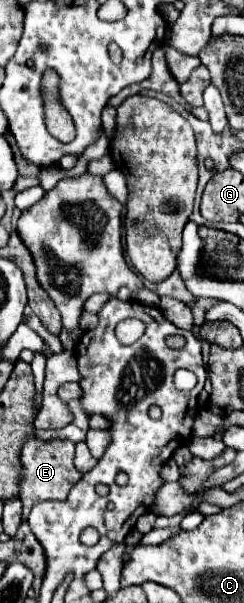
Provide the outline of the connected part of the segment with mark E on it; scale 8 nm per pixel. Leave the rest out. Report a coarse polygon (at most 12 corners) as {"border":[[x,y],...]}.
{"border":[[27,441],[23,521],[35,503],[65,499],[81,479],[75,443]]}

